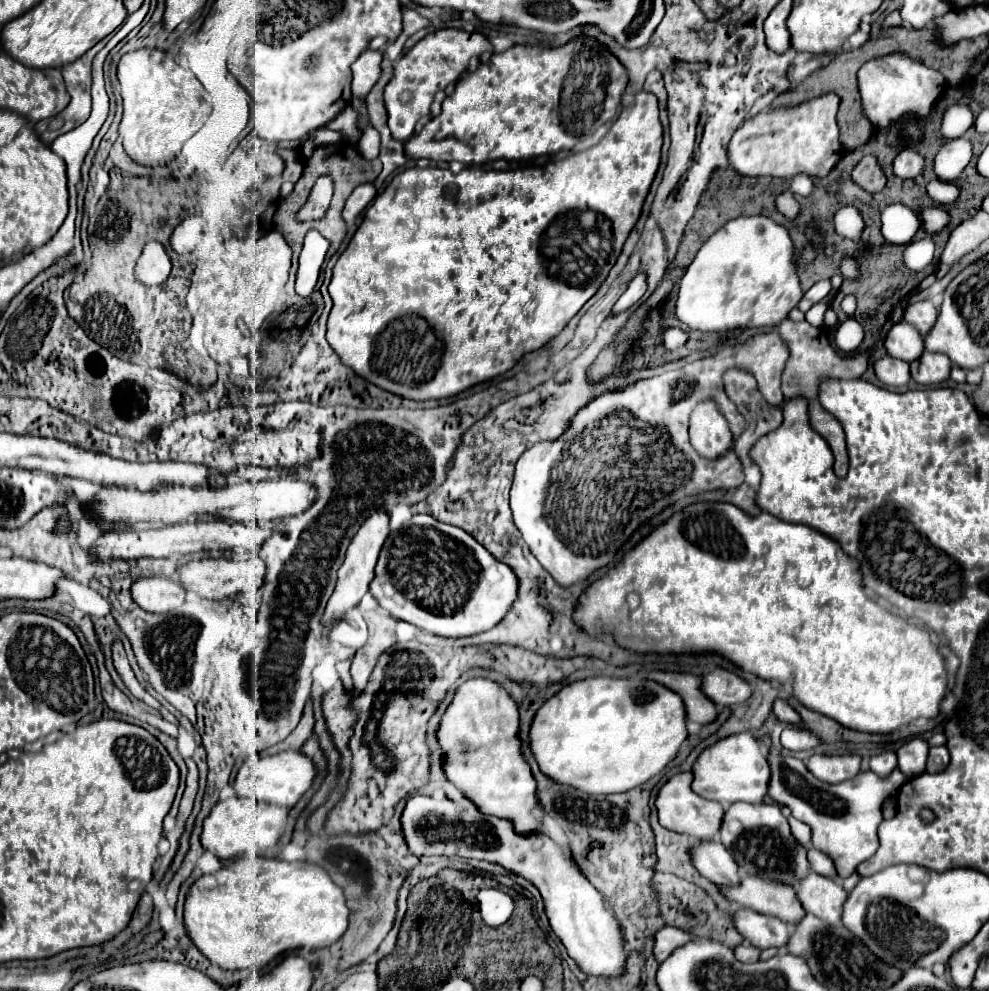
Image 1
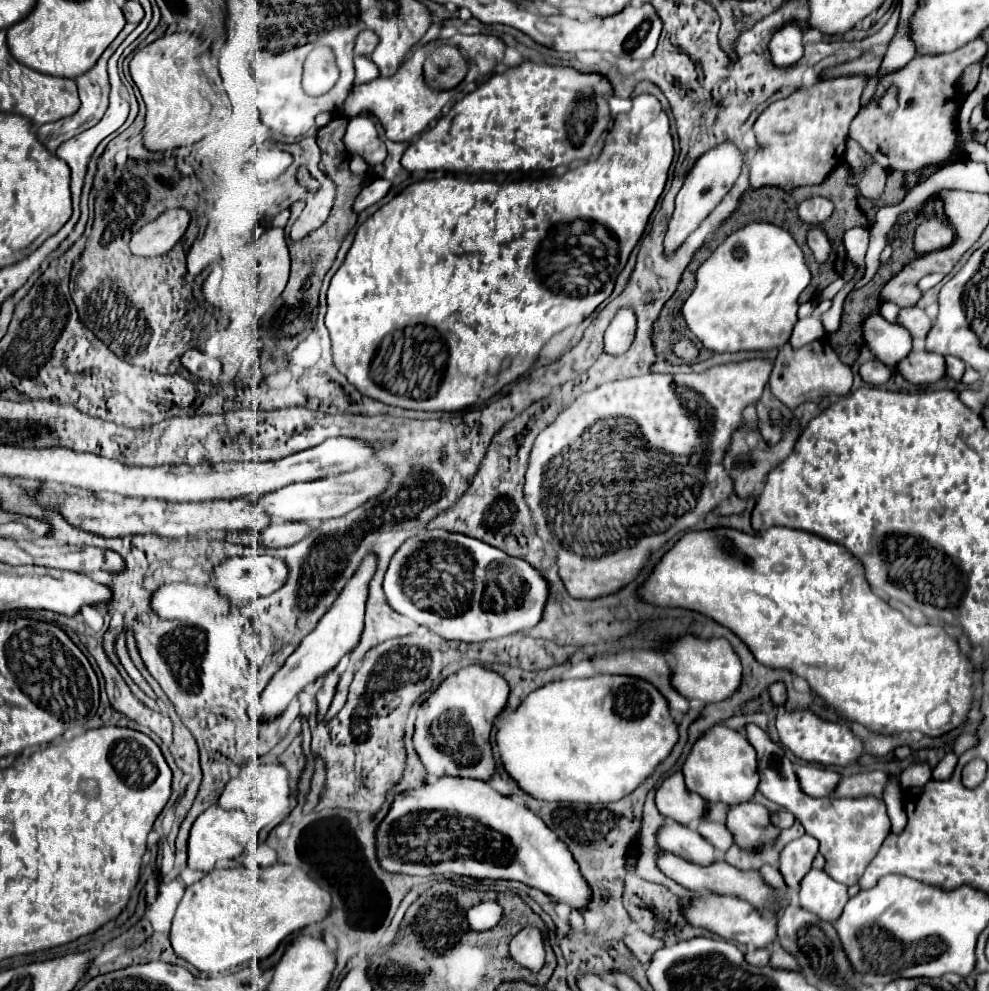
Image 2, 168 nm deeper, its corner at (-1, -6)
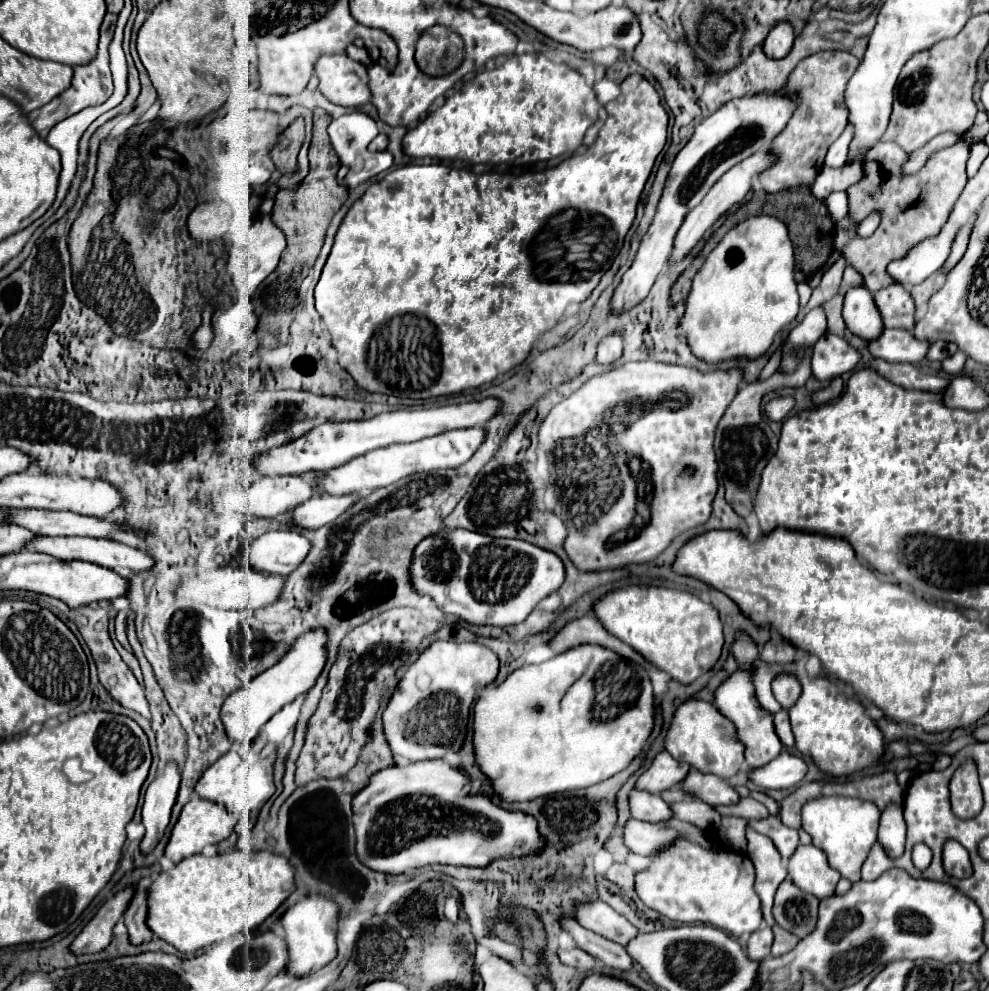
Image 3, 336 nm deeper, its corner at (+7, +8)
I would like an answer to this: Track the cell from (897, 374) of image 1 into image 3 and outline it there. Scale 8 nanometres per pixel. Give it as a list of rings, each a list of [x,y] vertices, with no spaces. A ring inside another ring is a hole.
[[[826,332],[814,346],[812,372],[818,380],[830,380],[832,376],[840,376],[844,372],[854,370],[860,358],[860,352],[852,348],[846,340]]]

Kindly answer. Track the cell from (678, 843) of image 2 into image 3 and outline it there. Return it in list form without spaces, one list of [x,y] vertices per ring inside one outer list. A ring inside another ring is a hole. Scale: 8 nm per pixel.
[[[642,790],[630,792],[630,810],[632,810],[632,818],[652,822],[652,824],[668,822],[674,818],[674,812],[668,802],[664,802],[656,794],[642,792]]]

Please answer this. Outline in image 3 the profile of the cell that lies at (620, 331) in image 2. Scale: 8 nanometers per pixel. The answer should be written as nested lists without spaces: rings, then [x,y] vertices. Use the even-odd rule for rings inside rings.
[[[608,334],[598,344],[596,360],[600,364],[612,364],[622,354],[622,334]]]

